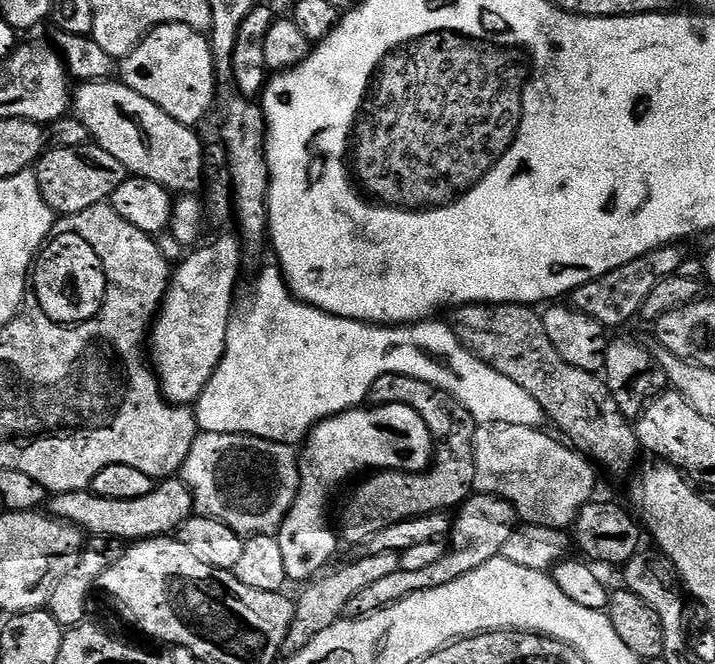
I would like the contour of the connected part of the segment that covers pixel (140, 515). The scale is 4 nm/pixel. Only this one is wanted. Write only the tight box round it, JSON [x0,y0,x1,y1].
[51,479,192,542]

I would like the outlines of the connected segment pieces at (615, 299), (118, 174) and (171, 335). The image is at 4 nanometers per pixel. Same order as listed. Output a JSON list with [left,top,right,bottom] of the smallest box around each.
[[570,245,686,330],[34,142,130,217],[150,235,242,405]]

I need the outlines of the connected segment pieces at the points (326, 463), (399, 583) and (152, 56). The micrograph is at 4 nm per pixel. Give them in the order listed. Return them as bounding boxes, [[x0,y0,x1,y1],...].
[[278,402,434,582],[344,494,518,618],[118,24,218,129]]

